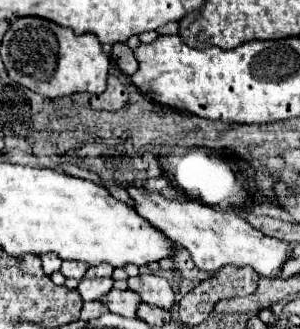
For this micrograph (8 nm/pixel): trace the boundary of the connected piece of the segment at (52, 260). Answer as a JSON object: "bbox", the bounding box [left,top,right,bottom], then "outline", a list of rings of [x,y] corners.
{"bbox":[41,253,61,275],"outline":[[[45,253],[45,255],[41,255],[41,261],[43,261],[43,271],[45,271],[47,275],[59,271],[59,267],[61,267],[61,259],[59,259],[55,253]]]}

